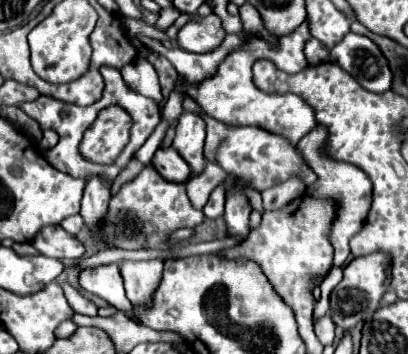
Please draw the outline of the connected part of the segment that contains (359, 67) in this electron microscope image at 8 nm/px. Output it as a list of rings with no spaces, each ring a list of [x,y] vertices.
[[[348,32],[338,46],[330,50],[330,60],[340,64],[354,80],[372,92],[386,92],[392,86],[392,72],[380,48],[366,36]]]

